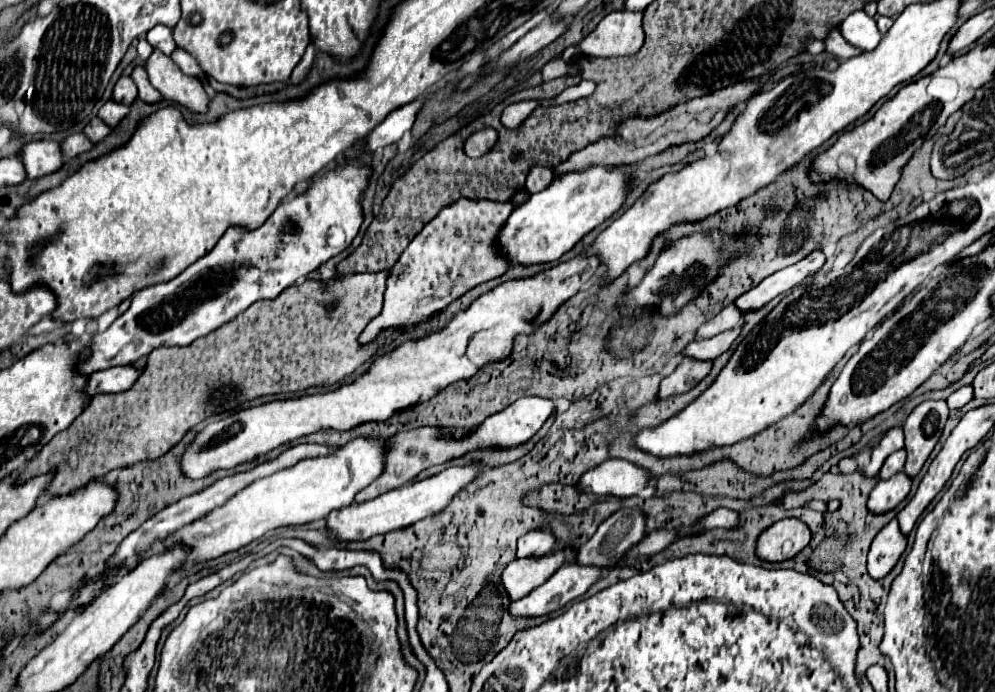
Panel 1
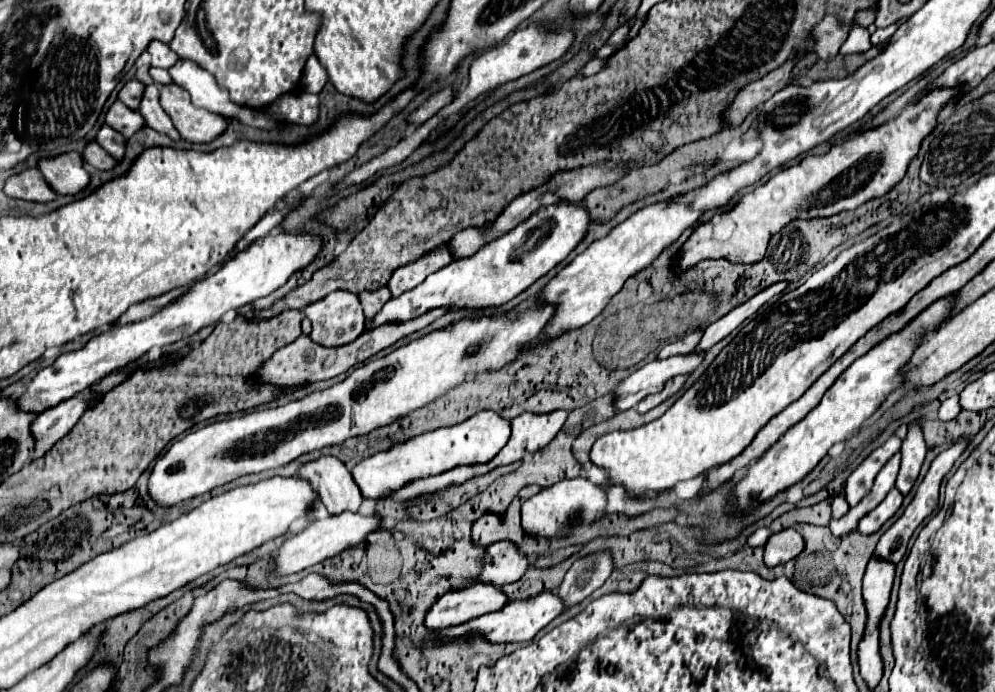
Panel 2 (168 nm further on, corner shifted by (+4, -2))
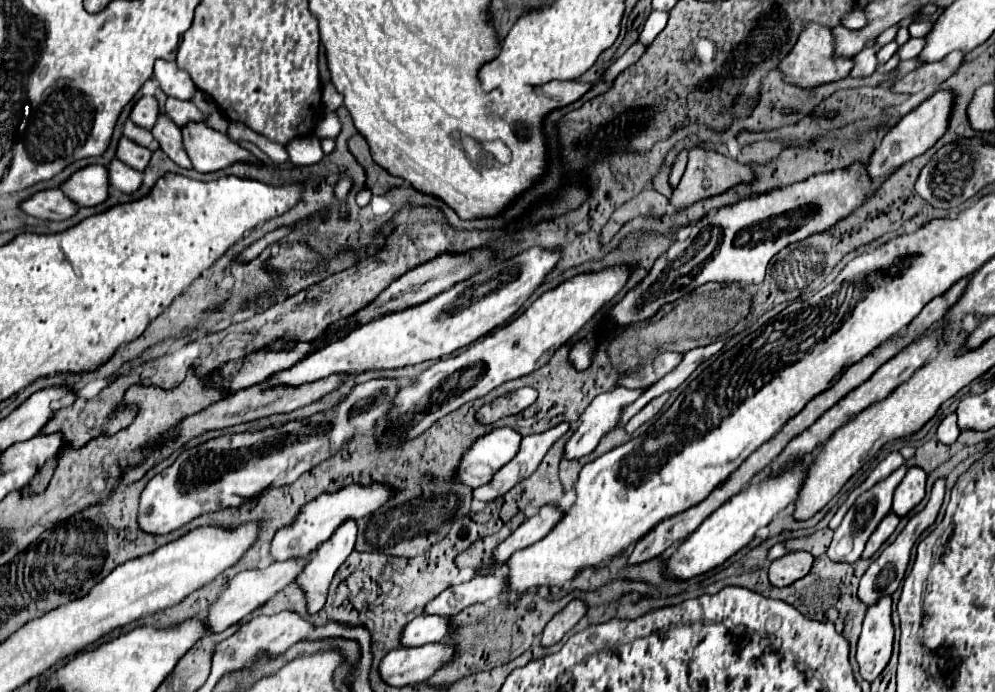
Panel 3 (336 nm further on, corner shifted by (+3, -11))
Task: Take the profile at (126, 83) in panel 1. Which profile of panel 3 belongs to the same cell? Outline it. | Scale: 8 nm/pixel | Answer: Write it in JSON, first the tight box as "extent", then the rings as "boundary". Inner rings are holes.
{"extent":[130,96,160,130],"boundary":[[[142,96],[136,102],[136,106],[132,108],[132,114],[130,114],[132,122],[146,128],[146,130],[154,128],[158,116],[160,116],[160,108],[158,108],[158,102],[156,102],[154,96]]]}

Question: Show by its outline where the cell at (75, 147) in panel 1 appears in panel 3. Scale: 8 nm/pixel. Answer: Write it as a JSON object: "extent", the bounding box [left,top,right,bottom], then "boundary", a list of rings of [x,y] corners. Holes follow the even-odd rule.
{"extent":[108,160,144,194],"boundary":[[[112,160],[108,172],[110,172],[110,184],[126,194],[132,194],[142,186],[142,178],[144,178],[142,172],[122,164],[120,160]]]}

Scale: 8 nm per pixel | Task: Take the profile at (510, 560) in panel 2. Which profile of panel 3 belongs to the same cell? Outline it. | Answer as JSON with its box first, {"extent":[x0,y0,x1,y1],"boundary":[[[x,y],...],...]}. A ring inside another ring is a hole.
{"extent":[424,576,506,616],"boundary":[[[474,576],[468,582],[448,586],[444,592],[440,592],[434,600],[430,600],[424,606],[424,614],[452,616],[472,604],[486,602],[488,598],[502,598],[504,592],[506,592],[504,576]]]}

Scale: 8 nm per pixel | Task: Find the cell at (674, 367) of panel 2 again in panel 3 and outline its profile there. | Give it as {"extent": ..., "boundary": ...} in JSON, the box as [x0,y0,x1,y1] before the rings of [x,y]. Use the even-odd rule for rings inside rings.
{"extent":[564,388,644,460],"boundary":[[[614,388],[594,398],[594,402],[582,412],[578,426],[574,428],[572,436],[564,444],[564,458],[578,460],[590,454],[600,438],[614,428],[620,418],[622,406],[634,402],[644,390],[628,390],[628,388]]]}

